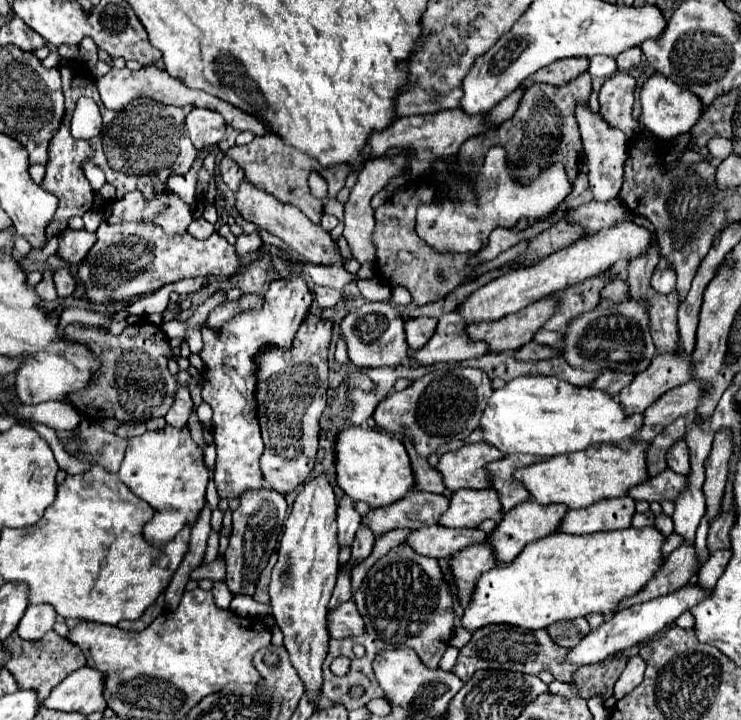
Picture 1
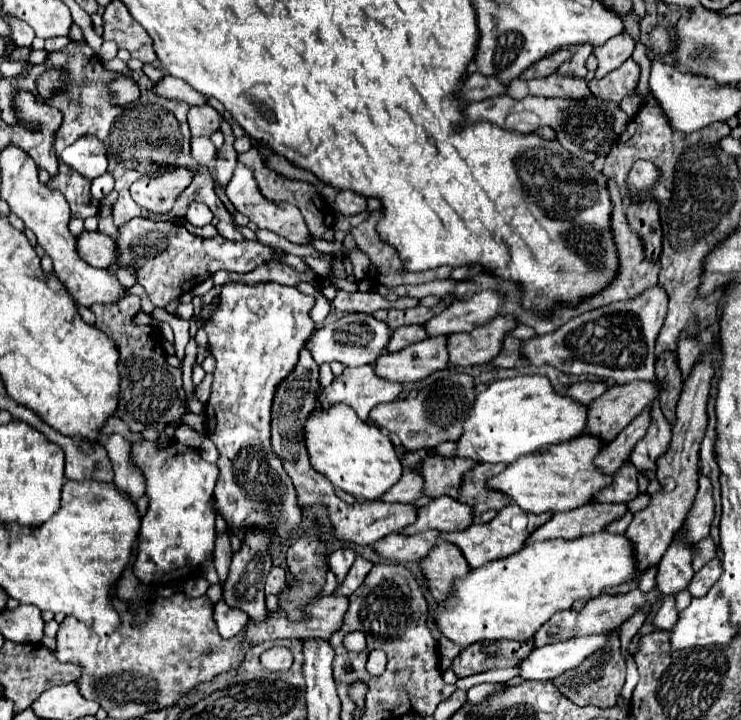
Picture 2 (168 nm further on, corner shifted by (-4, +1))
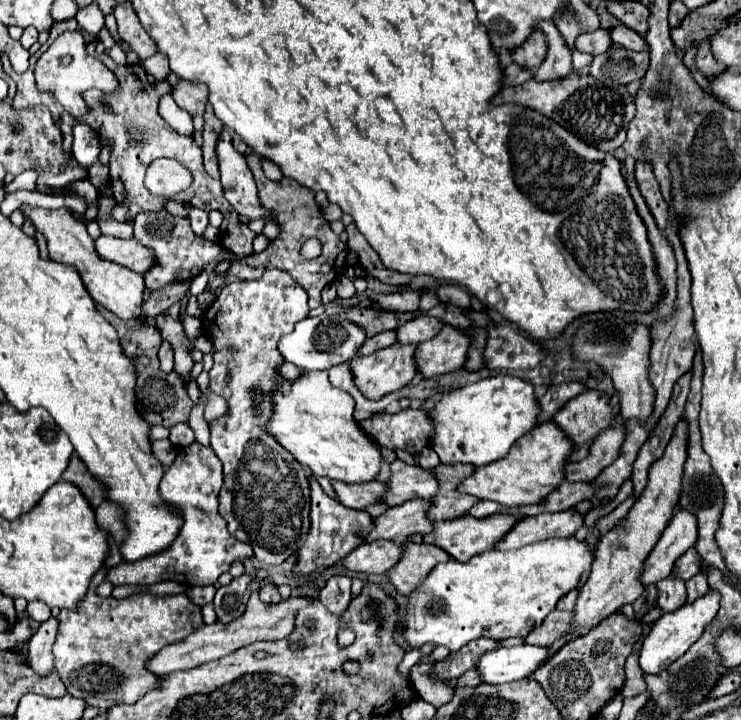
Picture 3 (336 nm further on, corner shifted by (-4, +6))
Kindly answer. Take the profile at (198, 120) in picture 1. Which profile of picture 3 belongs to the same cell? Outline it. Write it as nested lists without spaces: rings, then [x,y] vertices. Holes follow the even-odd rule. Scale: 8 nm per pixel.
[[[178,80],[172,88],[174,102],[186,110],[188,114],[204,114],[204,106],[208,102],[208,90],[202,82],[188,82],[188,80]]]

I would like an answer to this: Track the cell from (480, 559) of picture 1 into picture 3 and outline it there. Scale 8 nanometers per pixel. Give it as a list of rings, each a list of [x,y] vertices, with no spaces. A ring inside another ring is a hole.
[[[406,542],[400,560],[396,562],[394,568],[386,572],[386,576],[388,576],[388,582],[400,594],[408,596],[438,562],[448,562],[448,560],[450,556],[444,550],[438,550],[438,546]]]

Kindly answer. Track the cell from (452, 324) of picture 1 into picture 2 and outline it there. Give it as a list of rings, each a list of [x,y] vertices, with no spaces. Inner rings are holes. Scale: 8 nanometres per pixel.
[[[446,335],[428,337],[420,343],[414,343],[398,353],[384,353],[378,359],[376,373],[388,381],[398,383],[414,383],[430,373],[448,367],[448,349],[446,349]]]

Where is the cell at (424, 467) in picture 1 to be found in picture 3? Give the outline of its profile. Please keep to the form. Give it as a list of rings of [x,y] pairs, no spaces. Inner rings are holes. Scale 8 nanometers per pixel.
[[[332,480],[336,500],[346,508],[364,508],[368,504],[376,504],[382,496],[382,482],[362,482],[362,484],[346,484]]]

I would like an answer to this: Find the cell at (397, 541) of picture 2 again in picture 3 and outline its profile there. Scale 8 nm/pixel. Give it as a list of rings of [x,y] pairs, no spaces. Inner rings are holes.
[[[370,542],[354,548],[342,560],[342,566],[358,574],[384,574],[398,562],[398,556],[402,556],[402,546],[394,546],[394,542]]]

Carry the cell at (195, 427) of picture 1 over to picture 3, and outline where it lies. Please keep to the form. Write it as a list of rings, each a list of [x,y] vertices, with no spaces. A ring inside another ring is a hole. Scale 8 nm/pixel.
[[[180,312],[180,322],[186,330],[186,336],[190,340],[196,340],[202,332],[204,332],[204,326],[202,326],[202,320],[200,318],[194,318],[194,316],[188,316],[186,312]]]

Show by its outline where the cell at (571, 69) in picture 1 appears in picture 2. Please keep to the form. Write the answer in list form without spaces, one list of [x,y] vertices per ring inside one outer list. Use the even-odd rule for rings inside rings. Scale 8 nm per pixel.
[[[566,49],[566,51],[556,51],[554,55],[548,55],[546,59],[540,59],[538,63],[534,63],[534,67],[528,67],[520,79],[538,79],[538,77],[546,77],[546,75],[552,75],[558,71],[558,67],[572,59],[572,51]]]

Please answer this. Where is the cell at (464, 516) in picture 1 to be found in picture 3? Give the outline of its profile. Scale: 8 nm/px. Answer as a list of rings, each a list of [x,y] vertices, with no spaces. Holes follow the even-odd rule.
[[[406,500],[400,506],[388,508],[384,514],[374,518],[374,528],[368,532],[364,542],[390,540],[402,544],[412,534],[428,534],[432,522],[426,518],[428,500]]]

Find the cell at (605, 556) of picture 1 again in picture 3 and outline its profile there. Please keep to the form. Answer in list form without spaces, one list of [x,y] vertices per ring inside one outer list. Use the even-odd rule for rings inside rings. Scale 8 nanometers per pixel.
[[[550,538],[518,550],[486,550],[468,562],[448,560],[436,564],[422,584],[408,596],[408,610],[398,630],[408,648],[442,644],[450,652],[476,638],[524,638],[546,618],[556,602],[578,586],[582,572],[590,570],[594,552],[576,538]]]

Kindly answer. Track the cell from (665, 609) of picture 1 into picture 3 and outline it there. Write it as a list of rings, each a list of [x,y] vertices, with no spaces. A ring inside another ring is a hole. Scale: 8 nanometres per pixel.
[[[512,646],[512,648],[496,648],[490,652],[484,652],[476,664],[474,670],[478,672],[482,684],[506,684],[516,682],[522,678],[528,678],[540,668],[540,662],[546,660],[548,650],[540,646]]]

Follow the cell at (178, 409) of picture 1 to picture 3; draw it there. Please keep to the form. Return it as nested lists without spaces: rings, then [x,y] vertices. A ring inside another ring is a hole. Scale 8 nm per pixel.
[[[178,424],[170,430],[170,442],[174,446],[190,446],[194,442],[194,432],[188,424]]]

